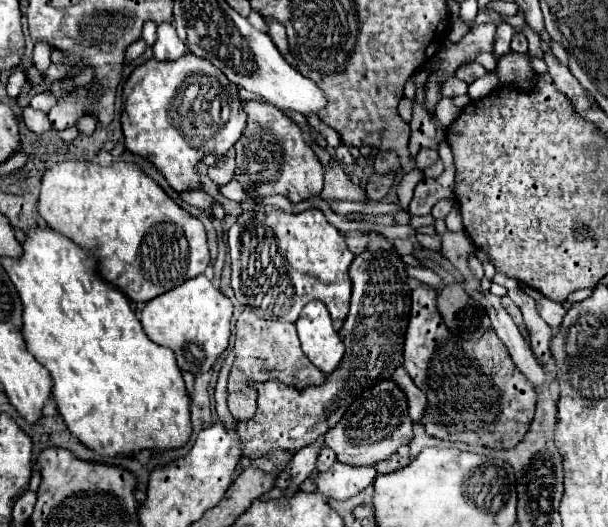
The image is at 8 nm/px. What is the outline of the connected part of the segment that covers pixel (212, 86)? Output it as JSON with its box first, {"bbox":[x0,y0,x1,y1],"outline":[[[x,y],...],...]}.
{"bbox":[123,52,247,192],"outline":[[[185,52],[181,60],[159,62],[155,58],[137,66],[123,86],[123,136],[125,148],[149,160],[175,192],[199,186],[195,164],[207,154],[227,154],[241,138],[247,114],[237,86],[211,62]]]}

